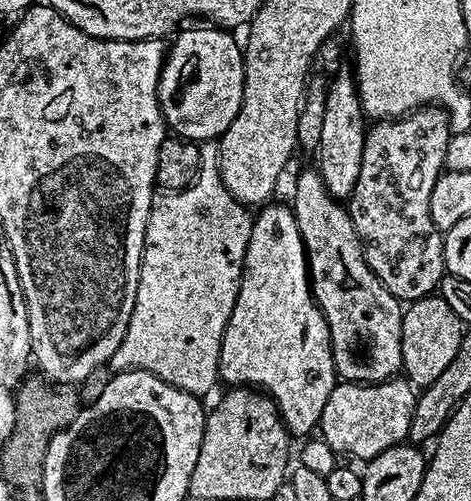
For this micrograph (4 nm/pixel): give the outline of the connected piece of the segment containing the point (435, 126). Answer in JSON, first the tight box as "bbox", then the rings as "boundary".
{"bbox":[347,104,454,303],"boundary":[[[435,104],[421,106],[403,118],[390,118],[368,126],[362,148],[362,168],[358,172],[358,184],[347,199],[348,214],[360,237],[366,264],[380,278],[380,282],[401,303],[416,302],[433,293],[446,273],[444,268],[444,234],[430,220],[430,192],[438,176],[444,173],[448,158],[448,141],[454,137],[448,123],[448,111]]]}

